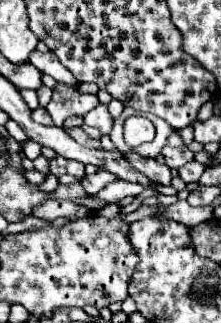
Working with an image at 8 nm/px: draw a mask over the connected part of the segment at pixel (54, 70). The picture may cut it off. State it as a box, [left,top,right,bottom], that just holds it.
[30,51,78,85]

